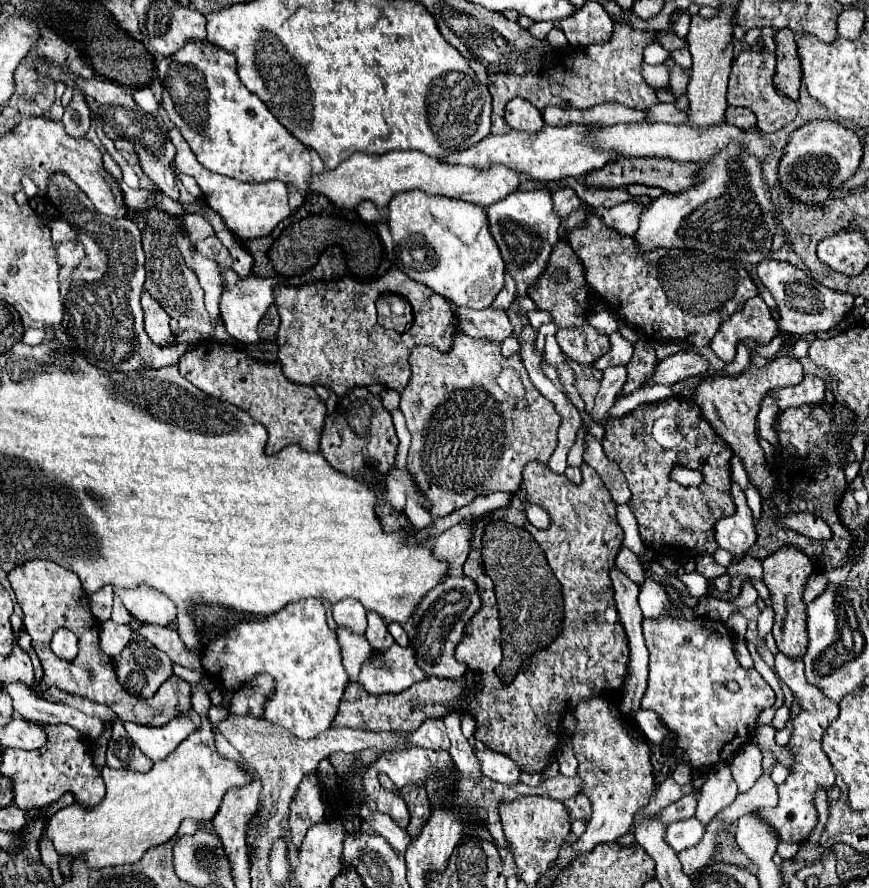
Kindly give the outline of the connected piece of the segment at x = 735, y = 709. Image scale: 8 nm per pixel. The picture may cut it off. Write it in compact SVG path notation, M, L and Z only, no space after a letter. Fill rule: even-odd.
M667 610L665 616L643 620L643 636L649 648L645 710L655 710L673 732L677 718L673 756L691 764L695 770L727 762L729 756L749 740L757 714L773 706L775 694L771 686L757 670L743 670L741 666L735 666L731 634L719 620L687 620L673 616L671 610ZM729 680L739 684L737 692L731 692L725 686Z

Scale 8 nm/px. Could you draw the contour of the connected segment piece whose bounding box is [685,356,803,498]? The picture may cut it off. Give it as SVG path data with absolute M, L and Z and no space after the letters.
M781 356L781 358L773 360L771 364L767 364L765 368L755 368L751 364L751 368L737 378L735 376L709 376L709 374L705 374L705 376L701 376L699 384L691 388L691 394L685 396L695 406L699 406L701 414L711 424L711 428L715 428L717 434L743 460L743 464L749 472L749 478L755 482L755 486L759 488L759 494L763 498L771 496L771 490L775 490L775 476L771 470L767 470L765 454L757 442L757 432L755 432L757 420L755 418L759 414L759 404L761 404L767 390L795 386L801 380L803 380L801 364L791 356Z

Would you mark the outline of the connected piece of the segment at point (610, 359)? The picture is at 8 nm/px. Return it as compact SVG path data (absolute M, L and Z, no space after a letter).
M619 332L611 334L609 336L609 342L611 342L611 348L607 354L599 356L599 360L593 362L593 368L597 370L605 370L607 366L617 366L617 364L629 364L631 356L633 356L633 344L627 342Z

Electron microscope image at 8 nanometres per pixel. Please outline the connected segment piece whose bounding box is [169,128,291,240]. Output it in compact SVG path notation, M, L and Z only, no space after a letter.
M177 128L169 130L169 140L173 142L173 146L177 148L175 154L175 162L177 168L183 174L189 174L197 180L199 188L203 190L203 198L205 202L221 214L221 218L225 220L227 228L239 236L241 240L255 240L261 236L271 234L271 228L275 228L279 222L283 222L283 218L291 216L291 208L287 204L287 192L285 192L285 184L279 180L269 180L263 184L243 184L239 180L227 178L227 176L219 176L215 172L209 172L207 168L203 168L197 160L195 154L191 152L189 144L183 140L183 136L179 134Z

